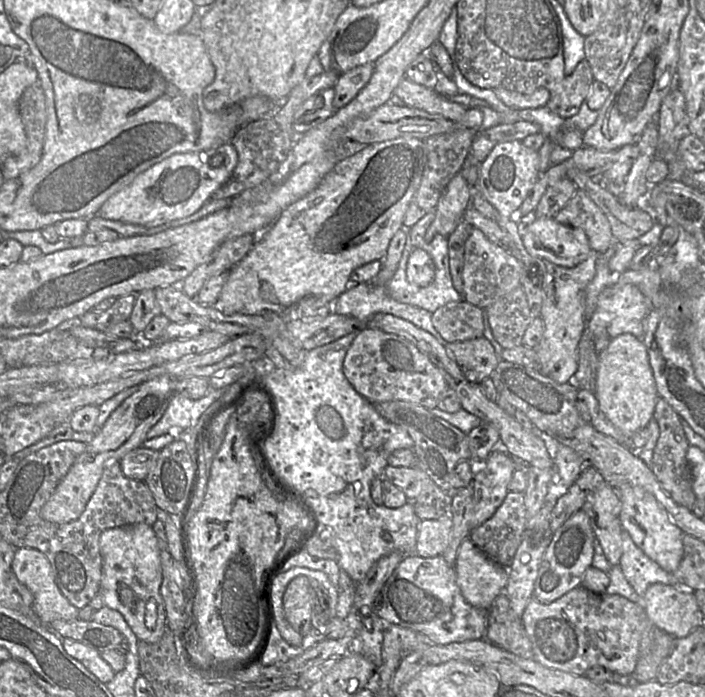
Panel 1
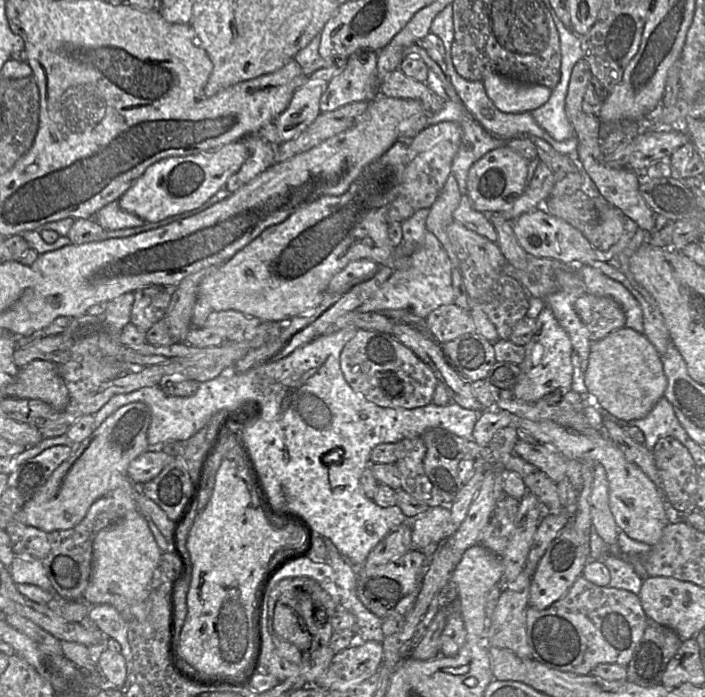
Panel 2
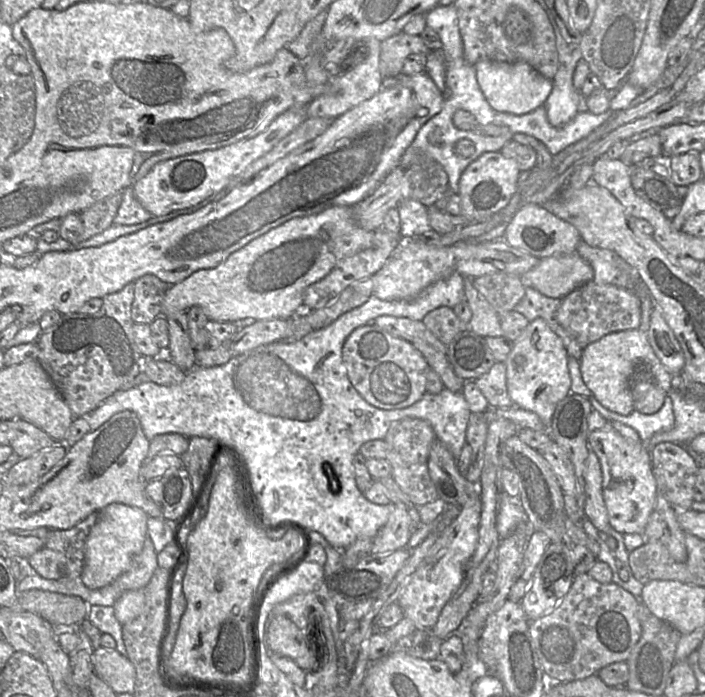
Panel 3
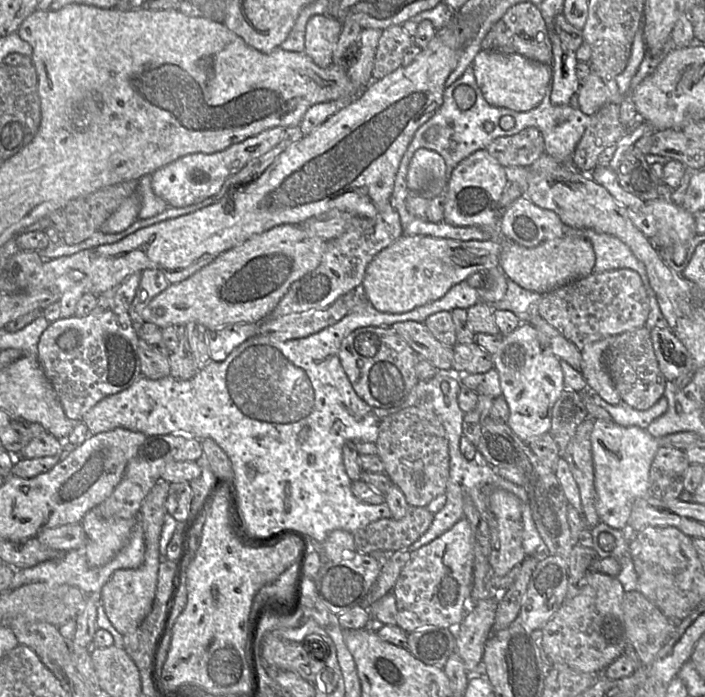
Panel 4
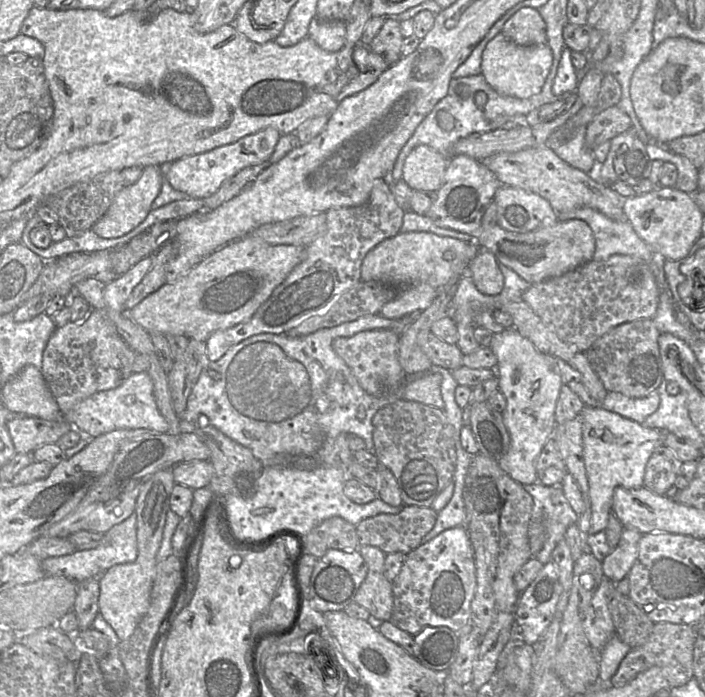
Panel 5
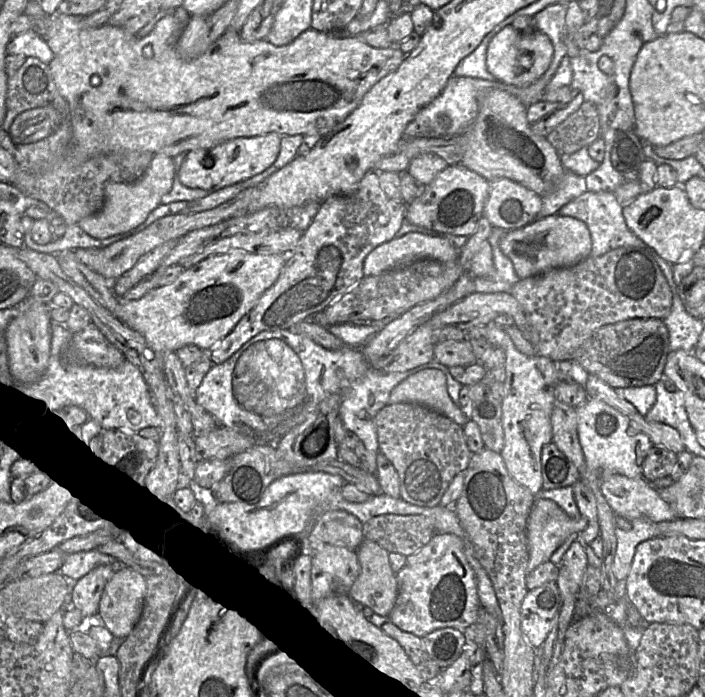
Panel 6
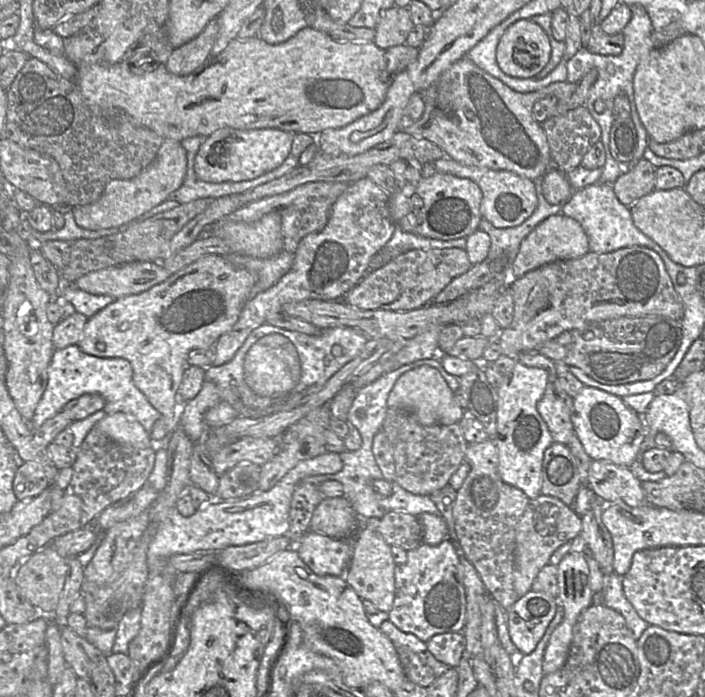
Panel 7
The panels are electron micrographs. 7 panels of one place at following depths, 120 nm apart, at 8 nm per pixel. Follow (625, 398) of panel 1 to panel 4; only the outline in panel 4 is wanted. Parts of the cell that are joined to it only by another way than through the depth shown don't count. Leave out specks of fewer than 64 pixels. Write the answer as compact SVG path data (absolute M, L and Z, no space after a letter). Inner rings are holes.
M613 336L586 345L581 351L580 372L590 391L597 393L607 403L616 405L621 402L621 397L604 363L604 354L612 342Z

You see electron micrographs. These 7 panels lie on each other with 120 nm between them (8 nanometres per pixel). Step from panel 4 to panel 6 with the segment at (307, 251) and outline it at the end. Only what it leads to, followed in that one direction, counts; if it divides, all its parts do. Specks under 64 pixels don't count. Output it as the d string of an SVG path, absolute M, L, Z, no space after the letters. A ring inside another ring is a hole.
M227 253L210 256L192 267L183 269L181 274L171 284L152 289L138 300L122 302L120 299L113 315L130 329L140 333L147 344L155 351L163 353L175 352L186 345L195 345L203 351L209 351L236 326L241 318L255 306L262 294L275 283L285 265L285 261L286 255L280 254Z

